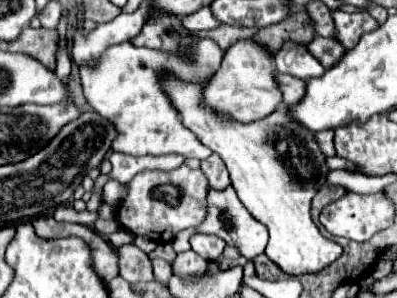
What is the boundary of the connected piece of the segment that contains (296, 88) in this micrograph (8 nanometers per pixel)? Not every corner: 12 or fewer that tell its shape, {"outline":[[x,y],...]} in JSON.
{"outline":[[275,71],[283,103],[299,103],[303,97],[303,79]]}

